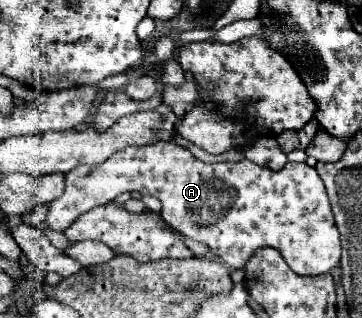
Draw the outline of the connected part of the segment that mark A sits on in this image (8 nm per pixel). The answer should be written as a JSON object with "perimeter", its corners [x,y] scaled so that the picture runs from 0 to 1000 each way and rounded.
{"perimeter":[[[431,443],[414,450],[409,462],[343,462],[343,475],[326,475],[320,487],[309,487],[309,500],[293,500],[276,525],[260,531],[249,525],[199,531],[182,550],[177,613],[133,638],[138,664],[122,689],[122,708],[155,726],[177,726],[215,676],[271,645],[304,638],[320,613],[348,601],[365,607],[370,594],[392,613],[420,613],[442,626],[453,695],[470,714],[519,739],[525,752],[575,770],[575,783],[586,796],[599,796],[608,821],[635,846],[663,846],[669,827],[713,777],[768,783],[796,836],[823,865],[884,865],[939,827],[939,783],[945,783],[939,733],[923,708],[923,676],[912,664],[890,563],[873,550],[867,525],[851,525],[845,513],[796,506],[779,538],[740,538],[740,525],[718,525],[680,500],[652,513],[635,506],[558,513],[552,500],[530,494],[519,469],[459,443]]]}

